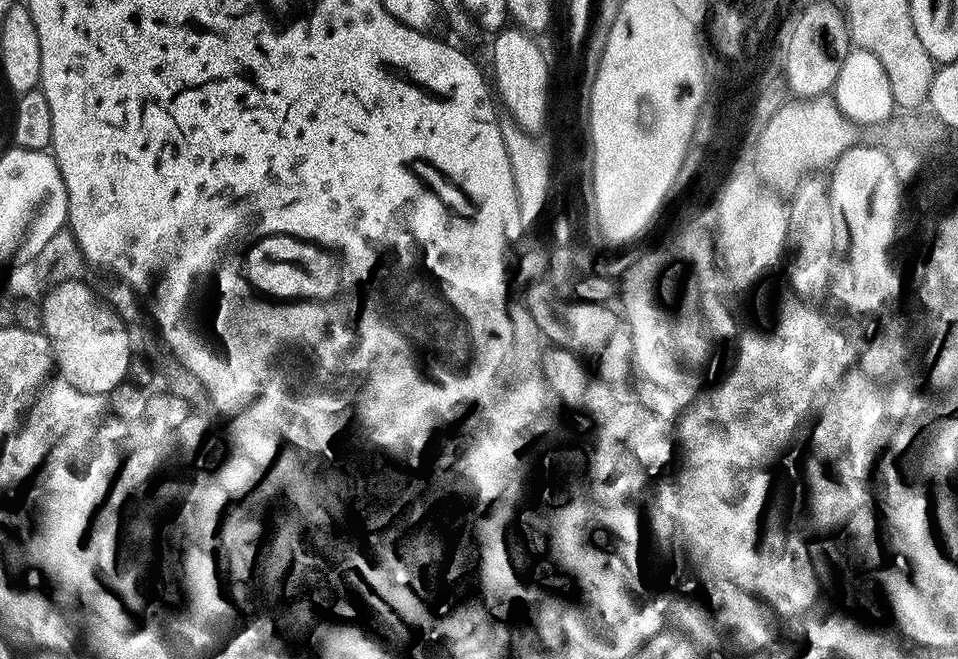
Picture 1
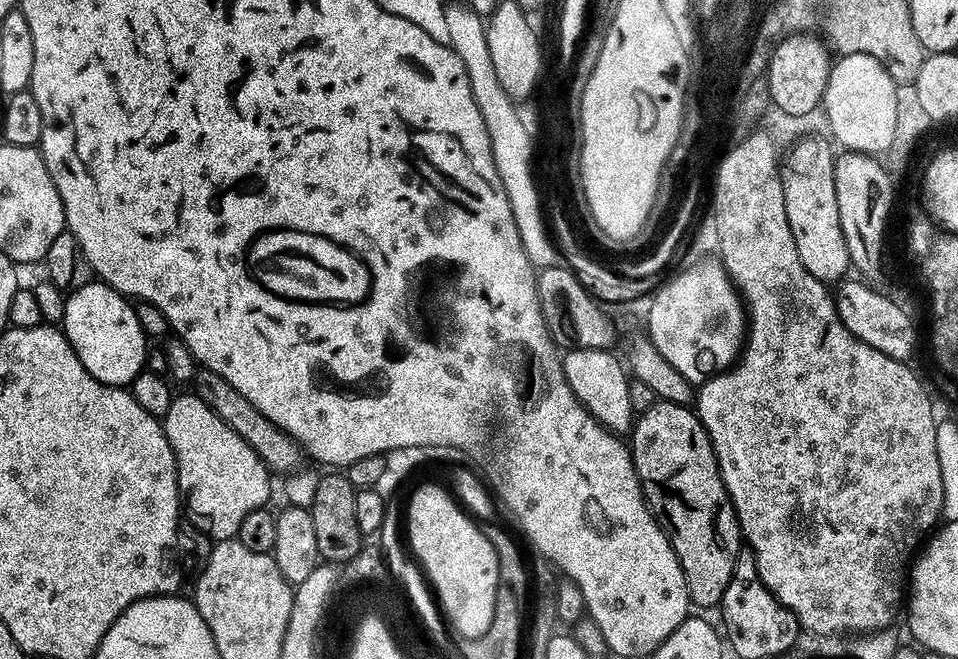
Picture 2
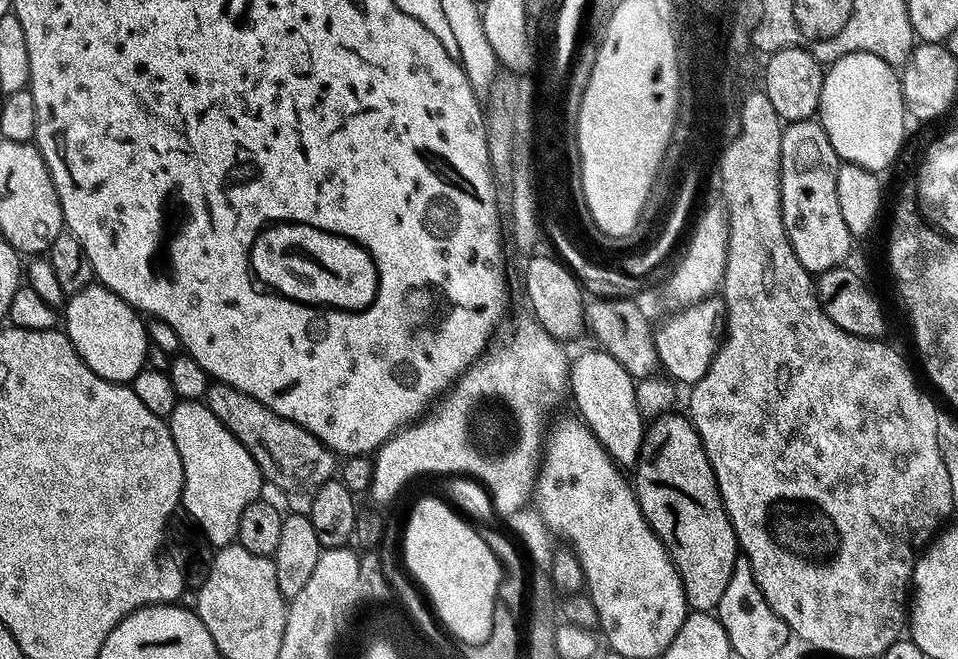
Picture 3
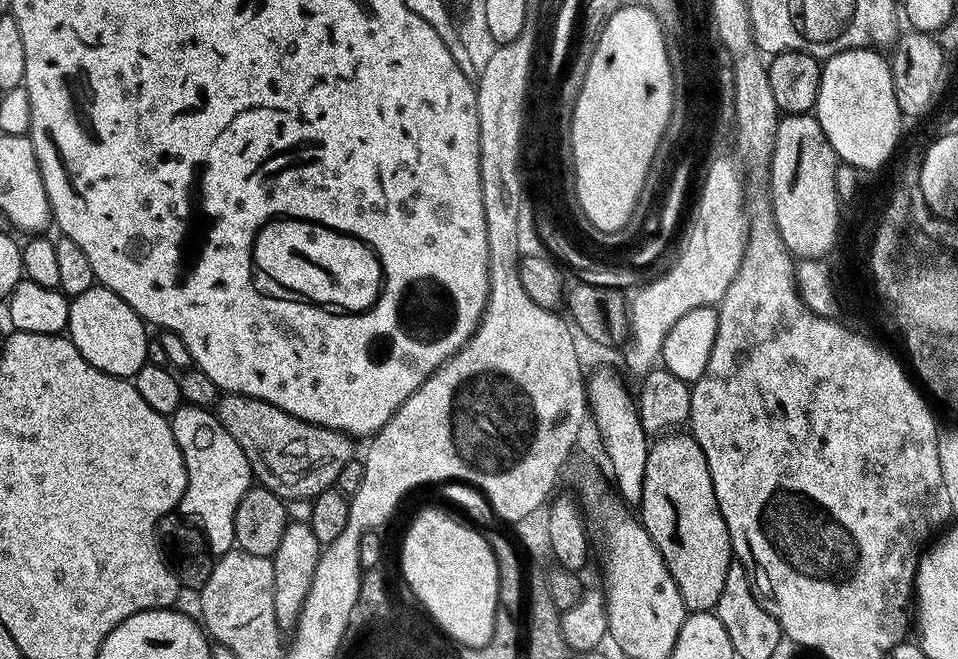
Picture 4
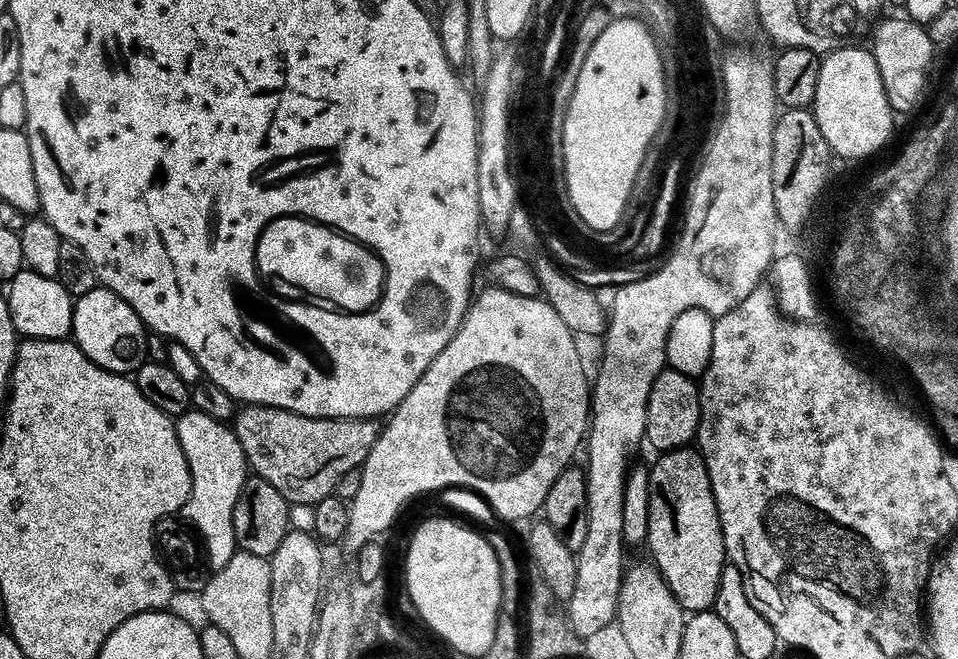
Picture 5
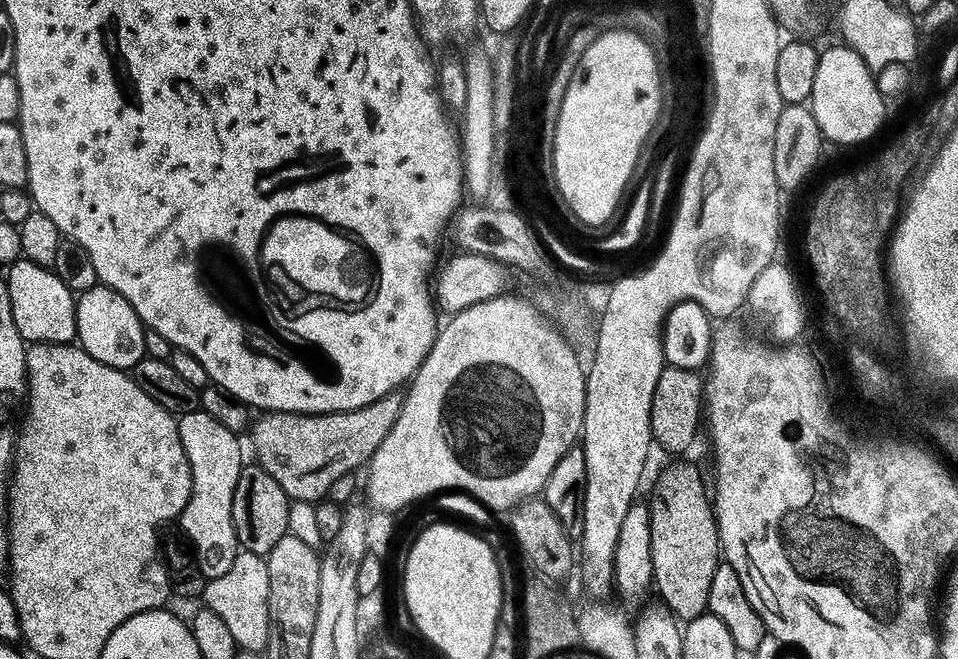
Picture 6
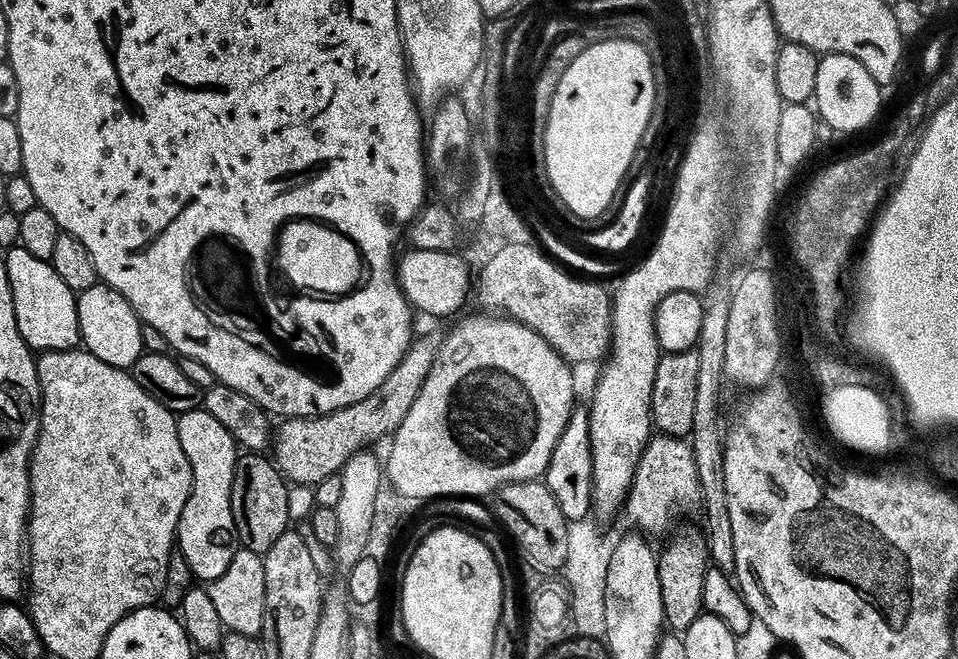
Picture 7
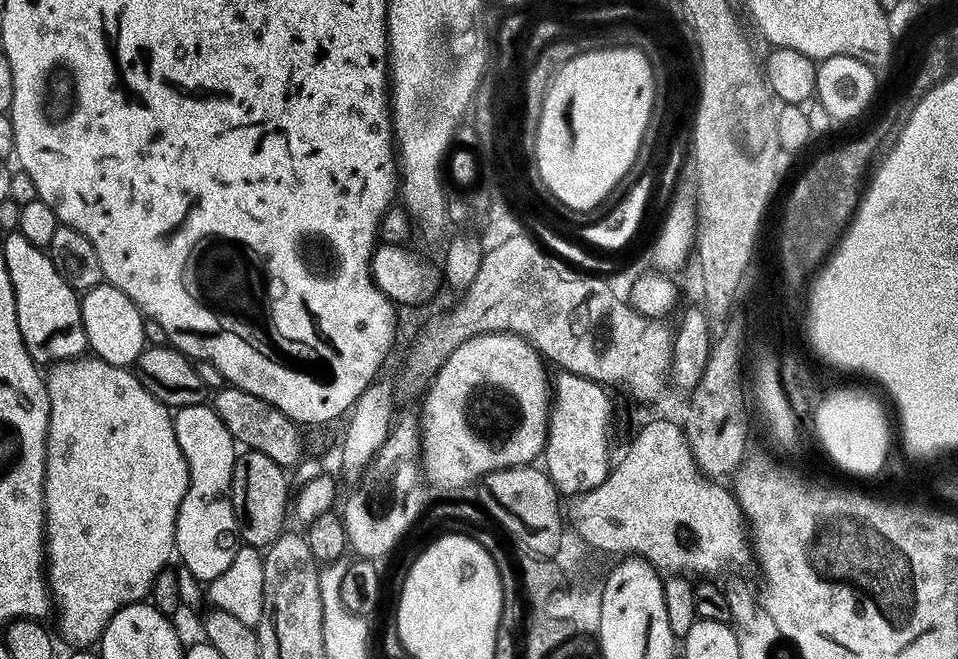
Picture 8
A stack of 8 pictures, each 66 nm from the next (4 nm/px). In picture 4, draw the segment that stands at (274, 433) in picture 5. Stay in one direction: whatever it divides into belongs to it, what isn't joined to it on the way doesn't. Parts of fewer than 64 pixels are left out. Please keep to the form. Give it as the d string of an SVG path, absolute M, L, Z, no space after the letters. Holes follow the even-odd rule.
M229 392L217 399L214 411L222 426L230 434L230 438L234 438L238 446L242 446L242 454L246 454L248 465L252 467L253 477L285 502L296 499L311 501L312 497L333 487L338 474L346 467L346 462L354 458L353 437L338 430L311 424L302 418L294 418L294 414L286 414L286 410L265 400Z

